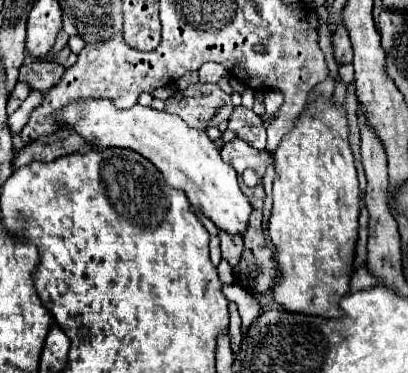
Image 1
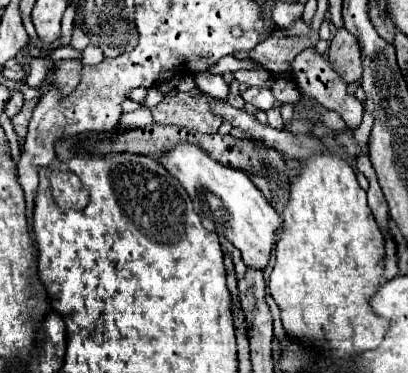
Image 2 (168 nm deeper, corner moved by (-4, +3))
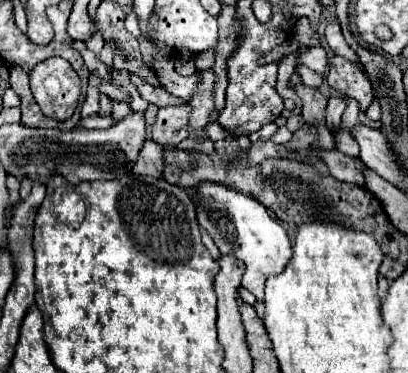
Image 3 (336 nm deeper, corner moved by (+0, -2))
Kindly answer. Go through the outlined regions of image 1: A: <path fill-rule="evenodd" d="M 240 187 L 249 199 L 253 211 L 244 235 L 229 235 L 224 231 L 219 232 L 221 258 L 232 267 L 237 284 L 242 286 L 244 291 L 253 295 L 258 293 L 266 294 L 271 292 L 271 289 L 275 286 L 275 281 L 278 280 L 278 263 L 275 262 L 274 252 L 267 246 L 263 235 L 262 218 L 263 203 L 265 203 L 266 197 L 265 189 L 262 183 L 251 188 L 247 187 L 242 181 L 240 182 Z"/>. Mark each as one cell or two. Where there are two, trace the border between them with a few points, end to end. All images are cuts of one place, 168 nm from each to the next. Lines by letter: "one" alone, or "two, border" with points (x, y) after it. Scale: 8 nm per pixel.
A: two, border (242, 236), (242, 252), (238, 263), (233, 269)

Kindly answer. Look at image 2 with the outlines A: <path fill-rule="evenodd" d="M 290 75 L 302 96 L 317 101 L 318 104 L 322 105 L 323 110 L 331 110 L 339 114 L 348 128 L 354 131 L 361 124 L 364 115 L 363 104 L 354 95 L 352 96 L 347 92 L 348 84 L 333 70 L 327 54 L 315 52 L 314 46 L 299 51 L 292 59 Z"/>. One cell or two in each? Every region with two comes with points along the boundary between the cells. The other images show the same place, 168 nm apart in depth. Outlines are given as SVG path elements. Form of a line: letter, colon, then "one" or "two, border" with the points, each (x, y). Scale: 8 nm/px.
A: one

